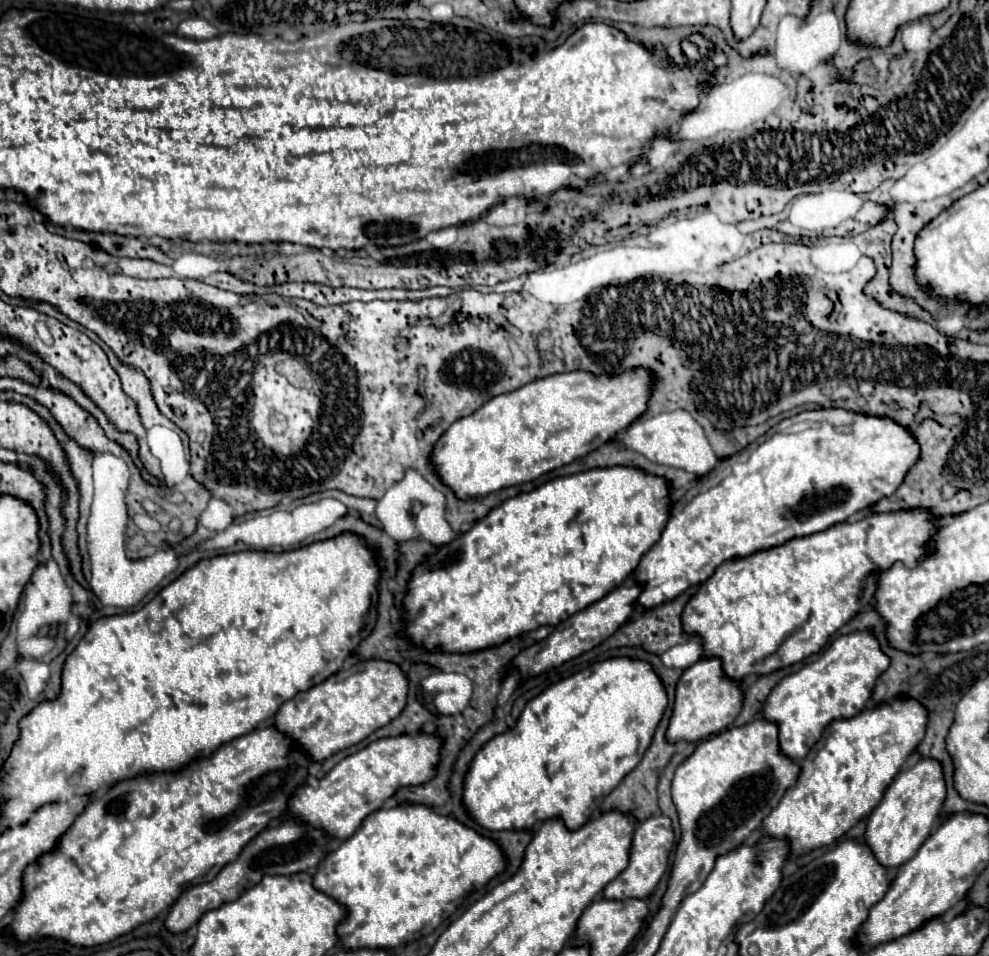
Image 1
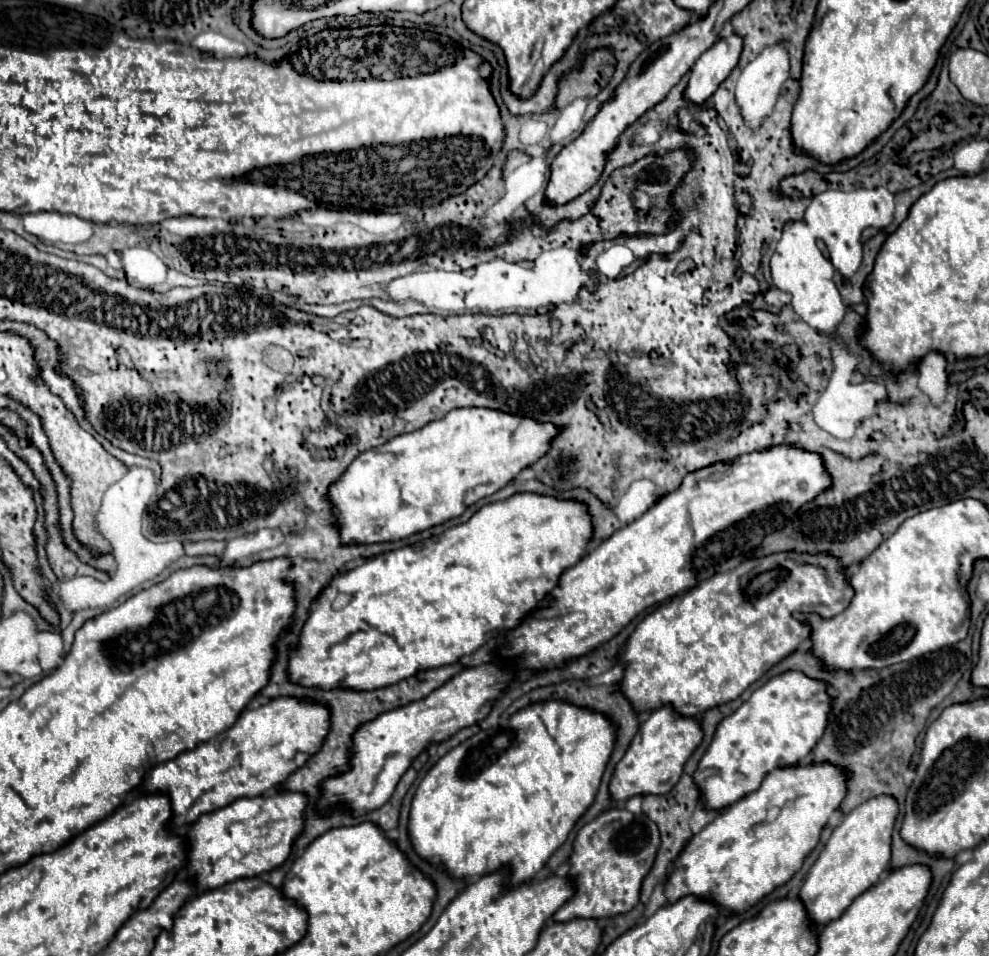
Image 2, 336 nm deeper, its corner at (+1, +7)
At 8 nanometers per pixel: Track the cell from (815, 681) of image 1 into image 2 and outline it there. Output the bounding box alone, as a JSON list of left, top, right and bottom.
[694,671,830,811]

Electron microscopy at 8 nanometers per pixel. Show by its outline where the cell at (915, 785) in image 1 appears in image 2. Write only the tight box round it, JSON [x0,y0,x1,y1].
[798,795,898,927]

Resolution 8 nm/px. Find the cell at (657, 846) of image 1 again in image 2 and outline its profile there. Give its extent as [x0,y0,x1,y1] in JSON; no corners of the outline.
[556,807,660,921]

